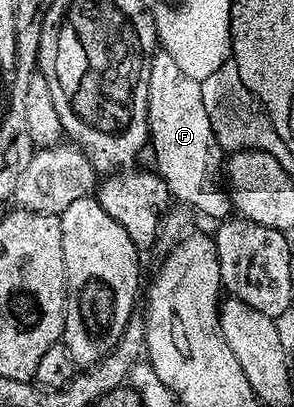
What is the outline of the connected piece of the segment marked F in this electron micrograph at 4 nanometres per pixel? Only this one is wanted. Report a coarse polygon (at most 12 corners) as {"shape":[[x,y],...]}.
{"shape":[[162,48],[147,84],[152,165],[198,215],[230,217],[201,84]]}

